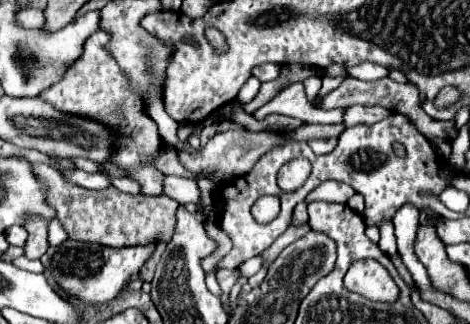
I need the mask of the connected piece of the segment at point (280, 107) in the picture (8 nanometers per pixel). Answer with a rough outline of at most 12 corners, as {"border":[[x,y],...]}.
{"border":[[302,82],[293,83],[253,113],[303,123],[341,123],[345,109],[315,109]]}

